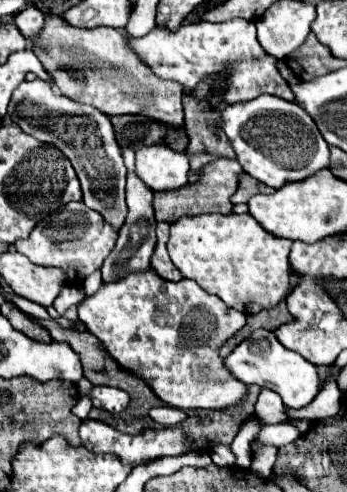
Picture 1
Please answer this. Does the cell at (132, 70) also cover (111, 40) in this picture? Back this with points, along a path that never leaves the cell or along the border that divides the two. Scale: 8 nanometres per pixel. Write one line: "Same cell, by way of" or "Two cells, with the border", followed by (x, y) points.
Same cell, by way of (114, 58)

